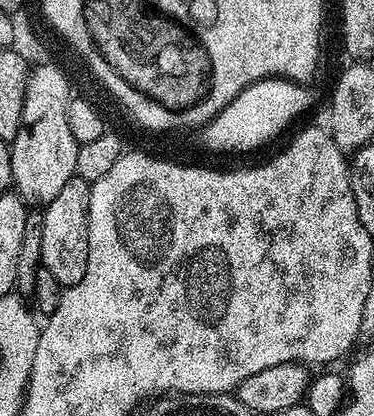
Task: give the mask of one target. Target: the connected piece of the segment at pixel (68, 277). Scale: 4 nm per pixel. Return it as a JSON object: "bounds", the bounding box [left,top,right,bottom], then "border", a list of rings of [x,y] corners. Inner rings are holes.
{"bounds":[40,178,90,288],"border":[[[73,178],[63,185],[63,189],[50,203],[44,204],[43,212],[43,241],[40,266],[51,269],[55,281],[61,283],[62,288],[75,285],[83,281],[83,273],[87,273],[87,233],[89,232],[89,188],[90,183],[86,179]]]}

